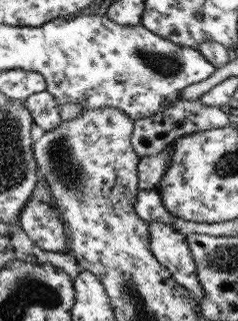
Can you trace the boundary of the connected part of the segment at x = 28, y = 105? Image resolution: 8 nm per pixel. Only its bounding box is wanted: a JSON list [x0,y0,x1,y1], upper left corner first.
[23,90,62,132]

